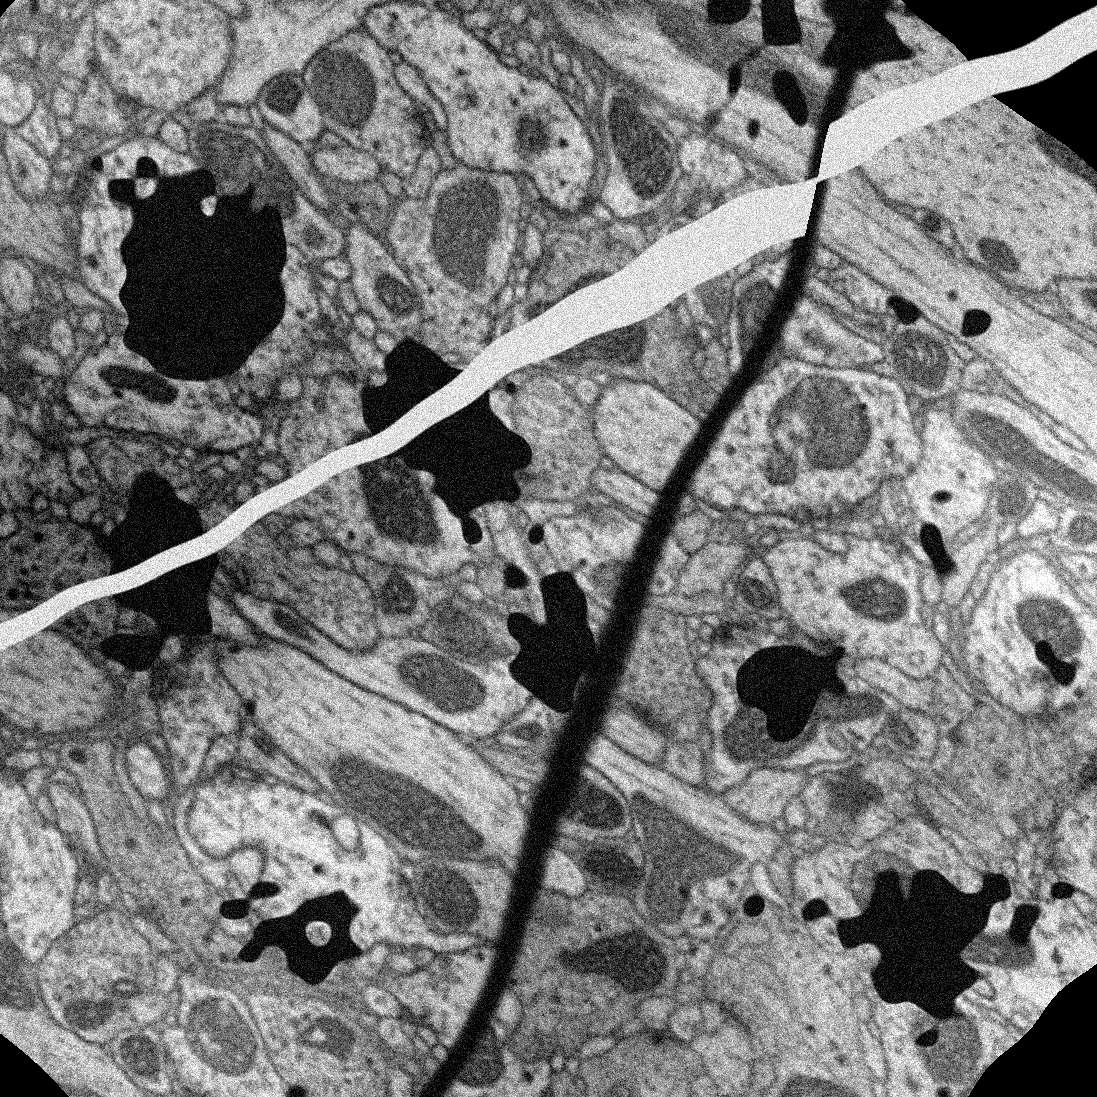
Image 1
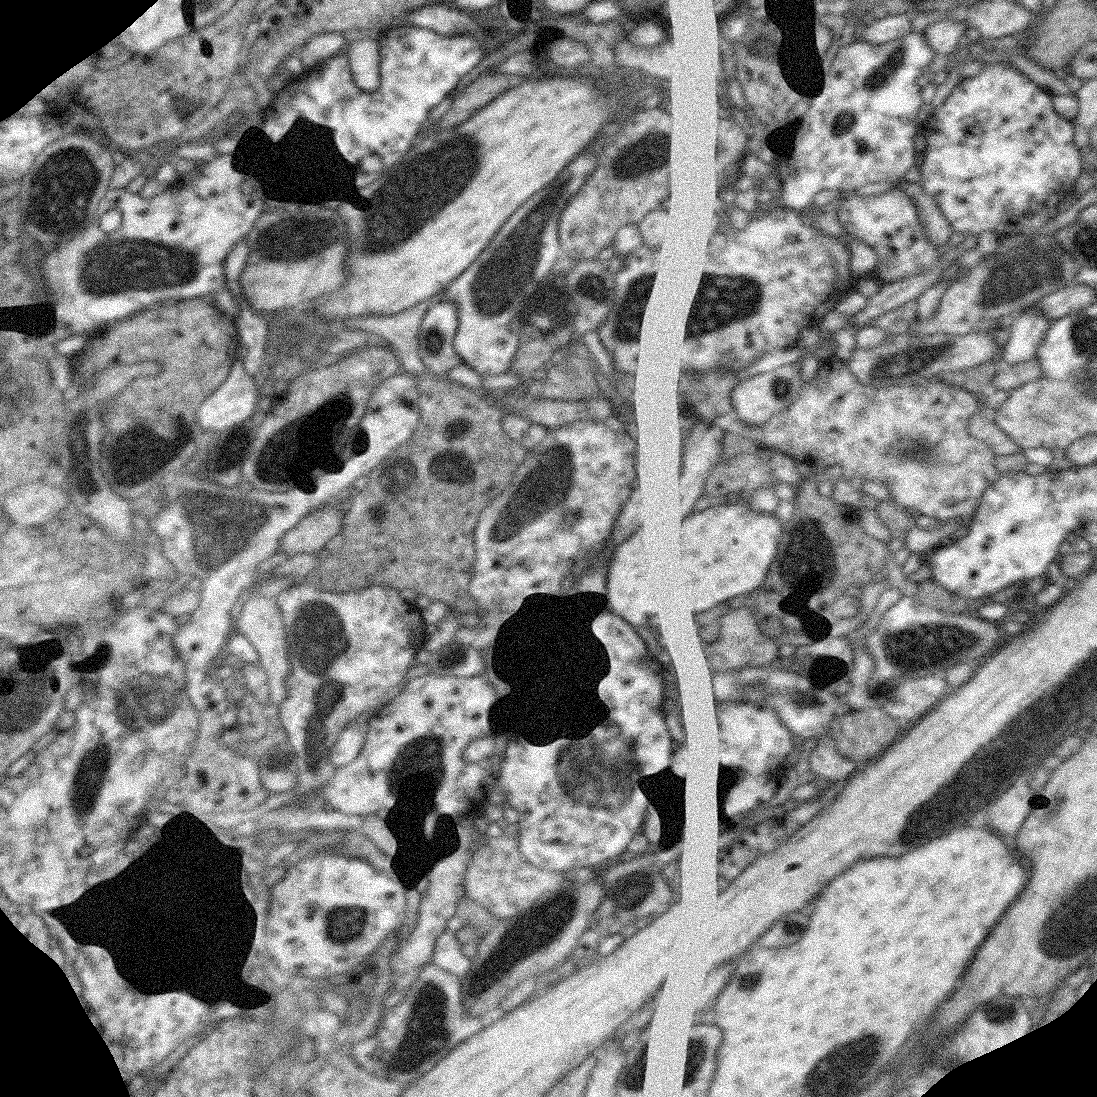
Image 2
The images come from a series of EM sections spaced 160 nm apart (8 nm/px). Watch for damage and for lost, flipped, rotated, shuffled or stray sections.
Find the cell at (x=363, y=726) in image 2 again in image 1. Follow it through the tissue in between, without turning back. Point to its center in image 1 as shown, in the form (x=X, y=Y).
(x=915, y=693)

